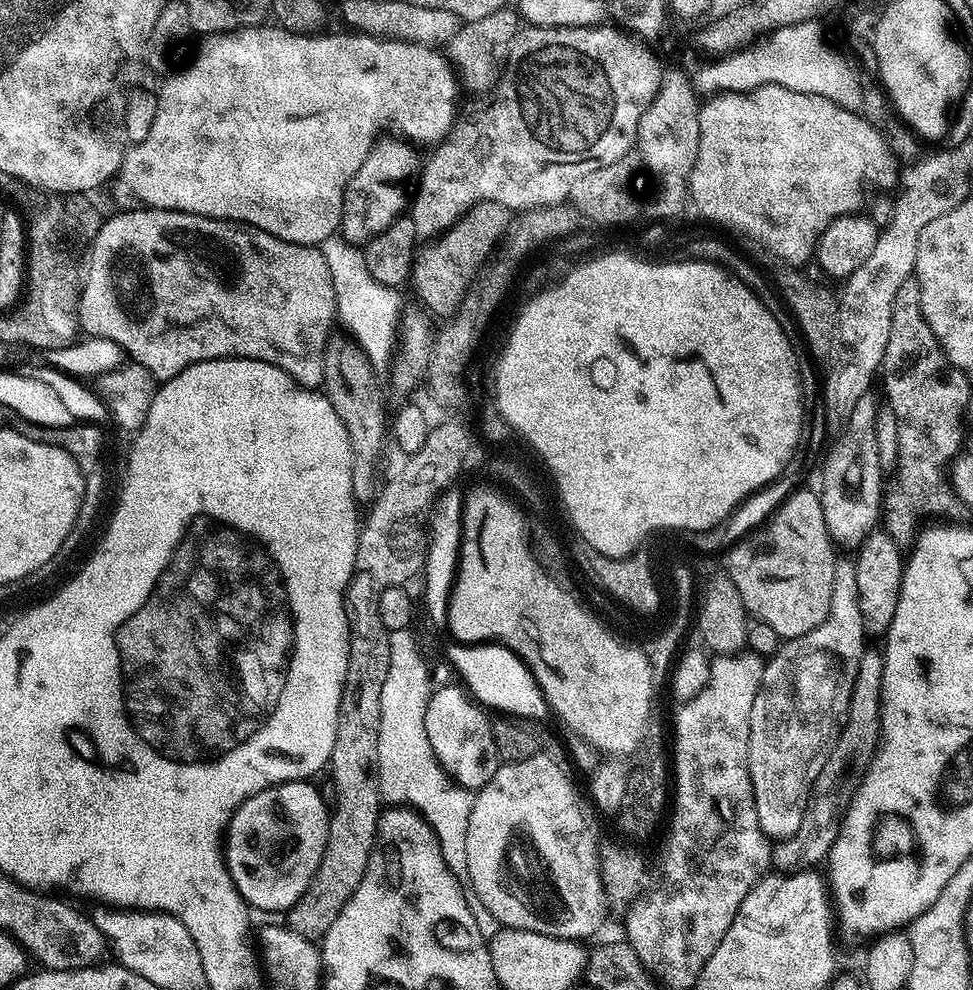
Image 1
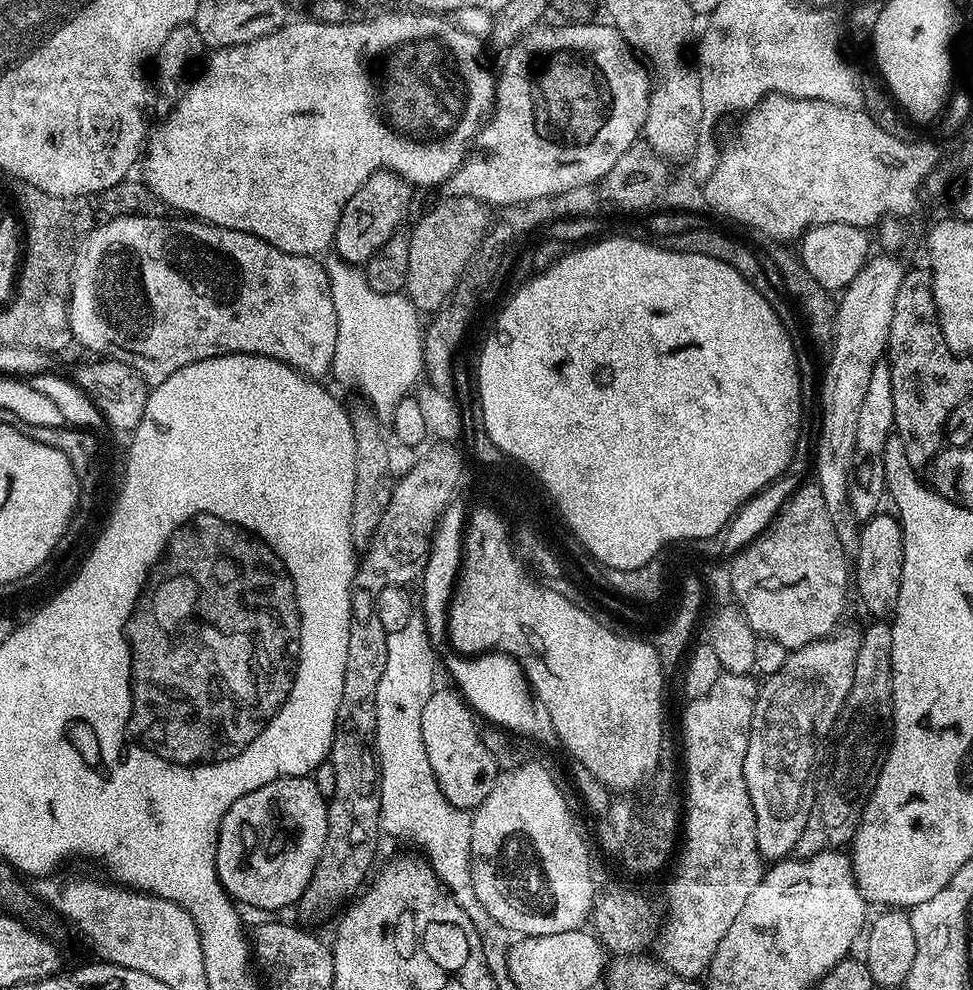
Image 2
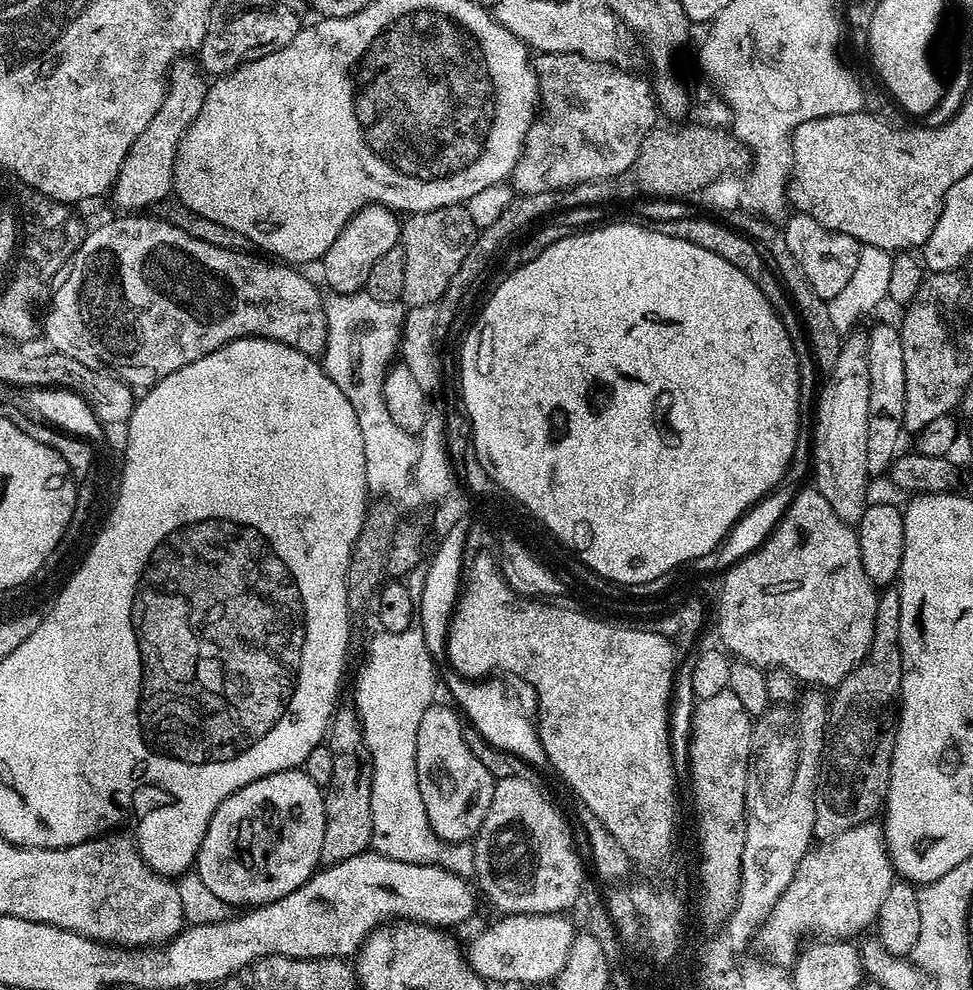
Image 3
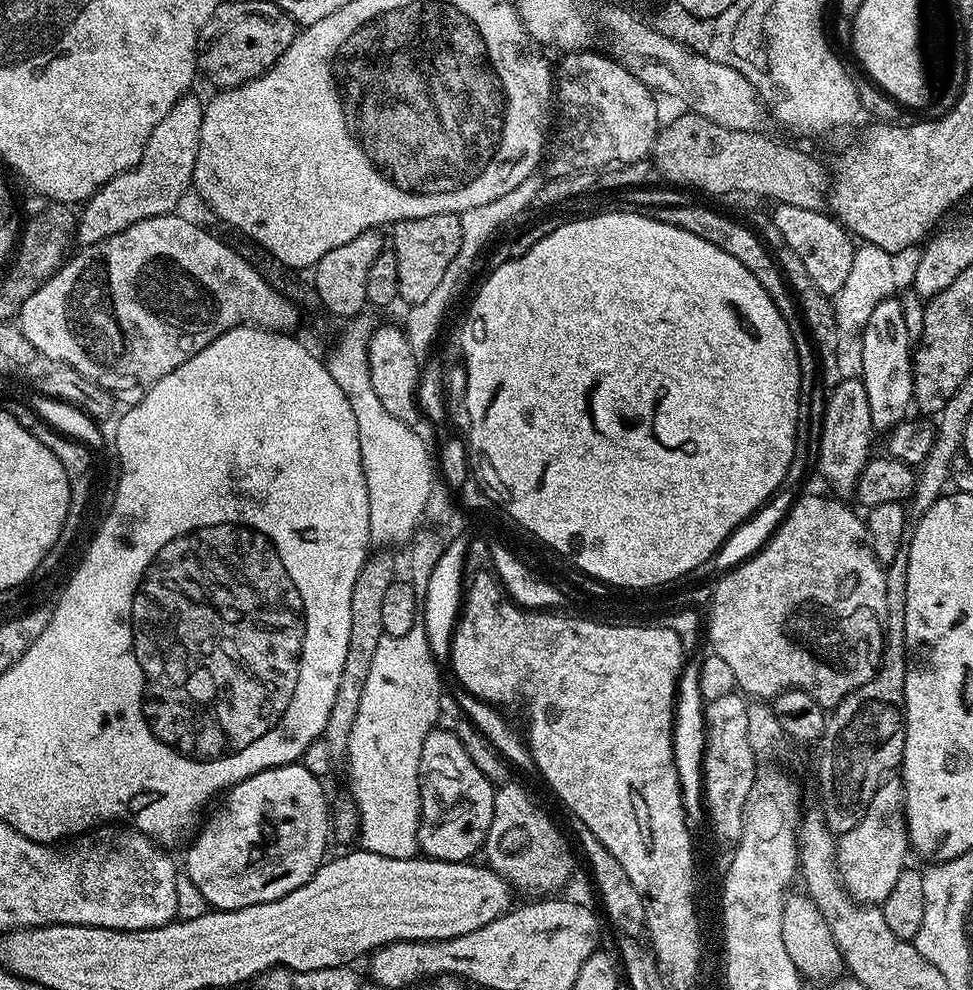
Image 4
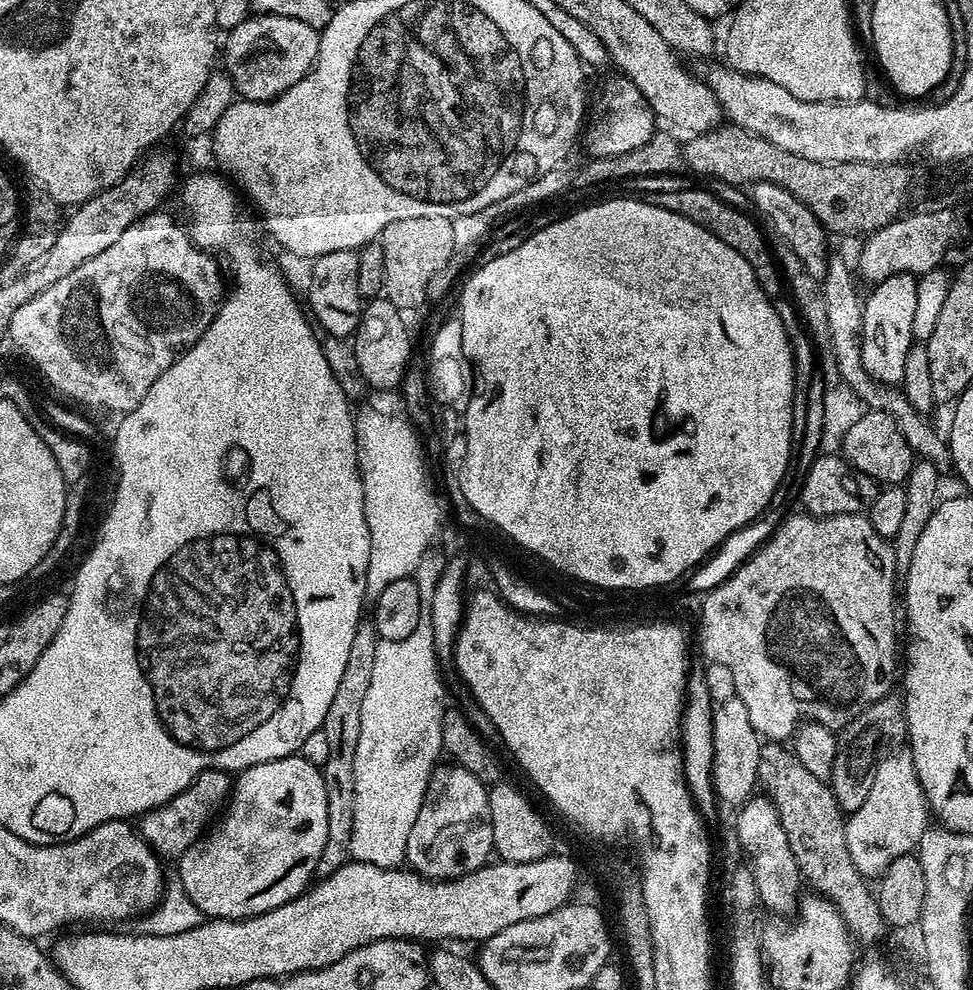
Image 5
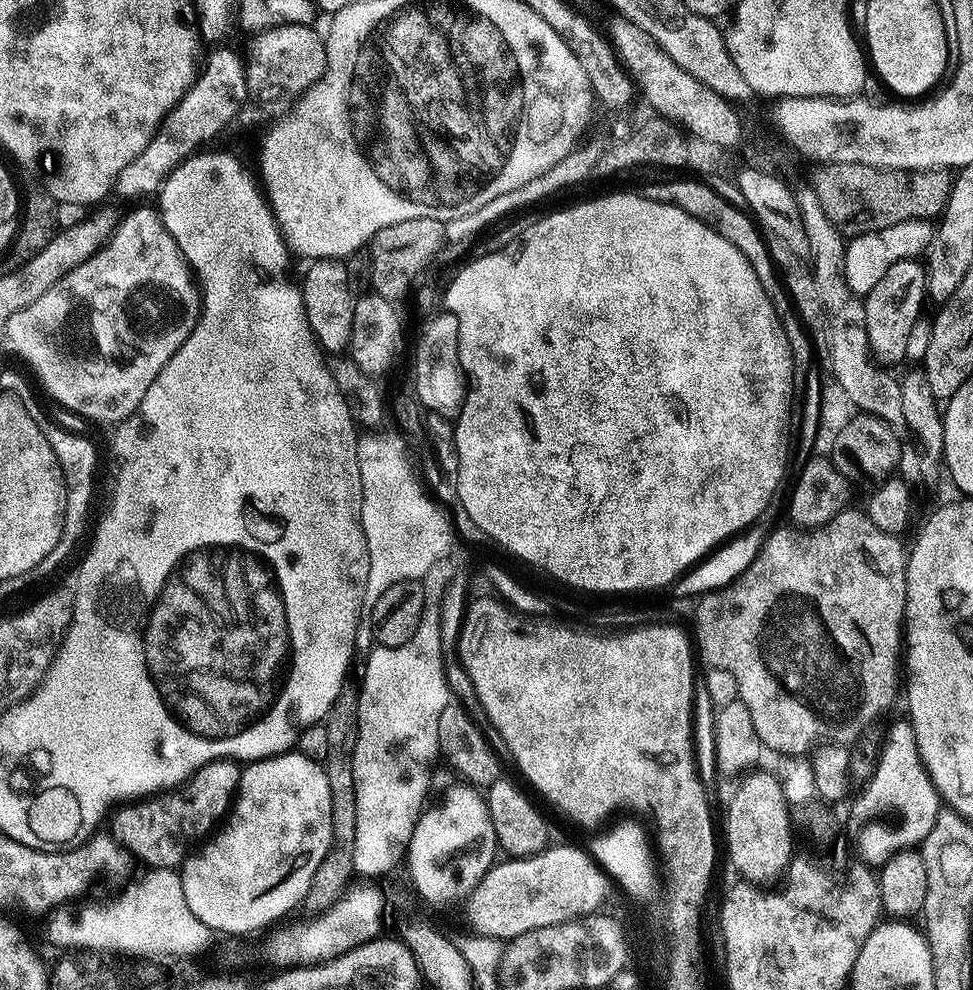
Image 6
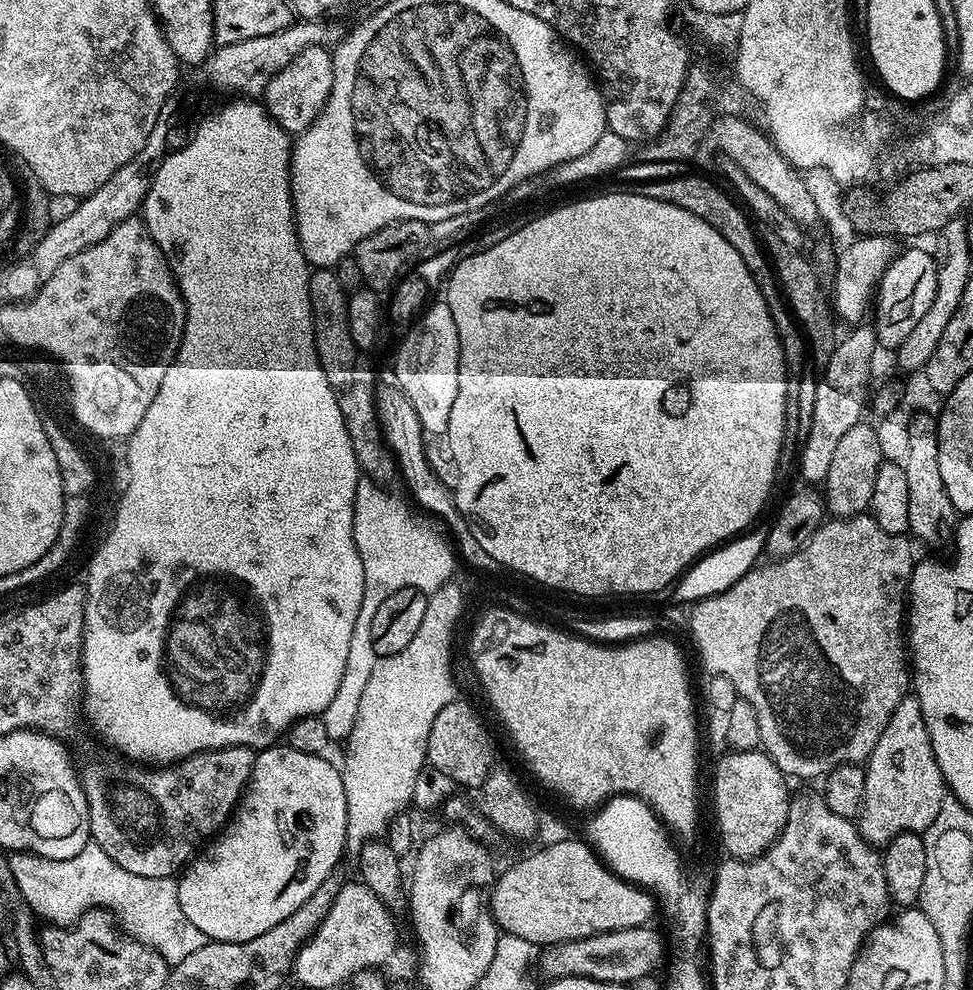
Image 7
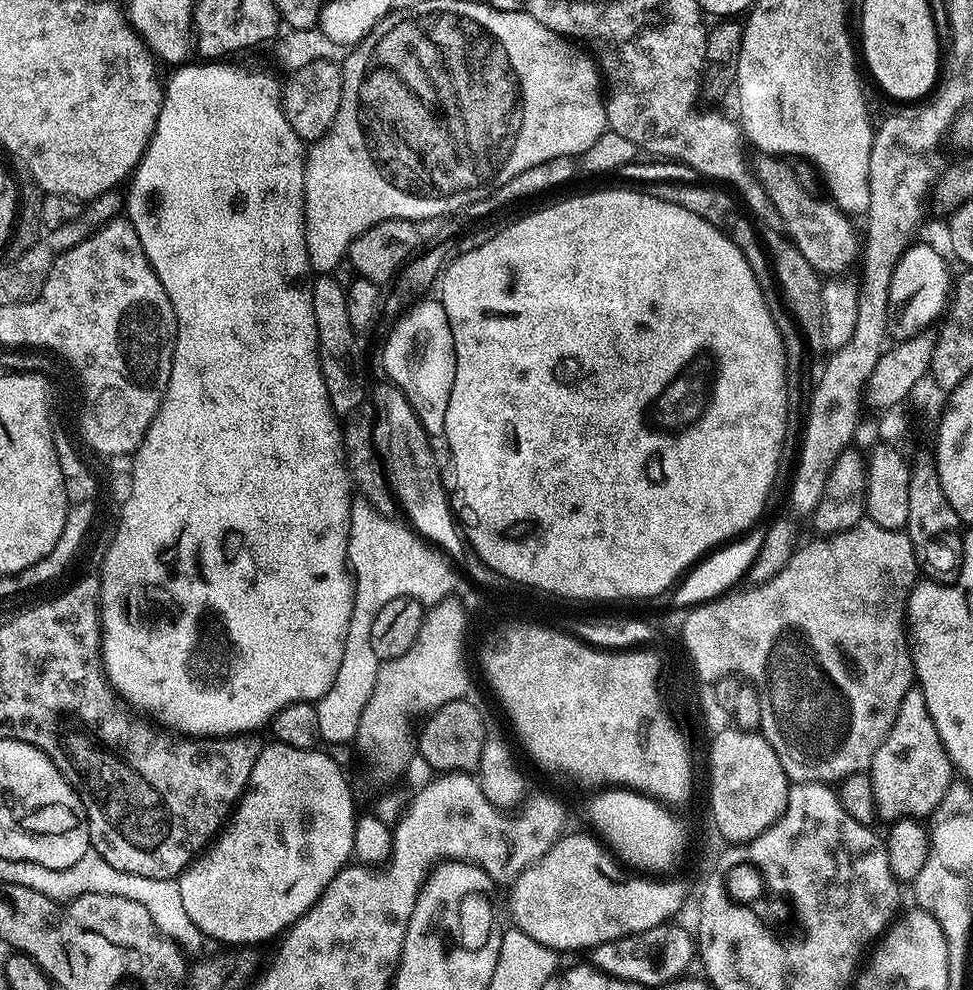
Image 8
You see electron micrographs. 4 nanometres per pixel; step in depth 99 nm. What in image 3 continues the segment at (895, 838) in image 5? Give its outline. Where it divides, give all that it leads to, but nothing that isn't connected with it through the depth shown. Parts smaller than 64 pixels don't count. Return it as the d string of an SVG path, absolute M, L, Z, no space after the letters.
M876 822L854 826L833 840L817 843L806 853L790 886L761 924L758 944L760 940L761 946L772 955L769 956L771 963L795 965L807 932L852 938L863 928L871 929L893 882L894 869L884 842L883 827Z

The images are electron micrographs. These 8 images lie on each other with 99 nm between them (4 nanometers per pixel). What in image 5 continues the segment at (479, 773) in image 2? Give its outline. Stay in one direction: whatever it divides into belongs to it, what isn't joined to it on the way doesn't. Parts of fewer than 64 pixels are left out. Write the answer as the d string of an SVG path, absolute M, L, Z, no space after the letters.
M455 762L437 763L428 780L424 805L406 841L406 864L429 880L457 880L484 867L493 855L489 789L470 770Z

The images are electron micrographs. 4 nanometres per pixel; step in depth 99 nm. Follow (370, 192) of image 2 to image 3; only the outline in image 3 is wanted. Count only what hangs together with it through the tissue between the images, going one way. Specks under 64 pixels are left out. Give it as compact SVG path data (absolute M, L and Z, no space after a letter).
M367 204L362 210L358 210L346 222L342 234L334 238L334 246L326 250L322 257L324 264L324 280L332 287L331 291L336 294L359 292L364 287L366 278L370 278L370 266L386 254L386 250L397 247L400 243L401 221L397 213L382 204Z

